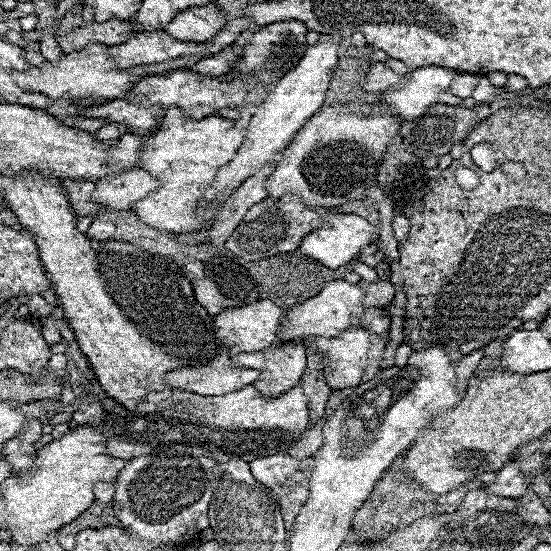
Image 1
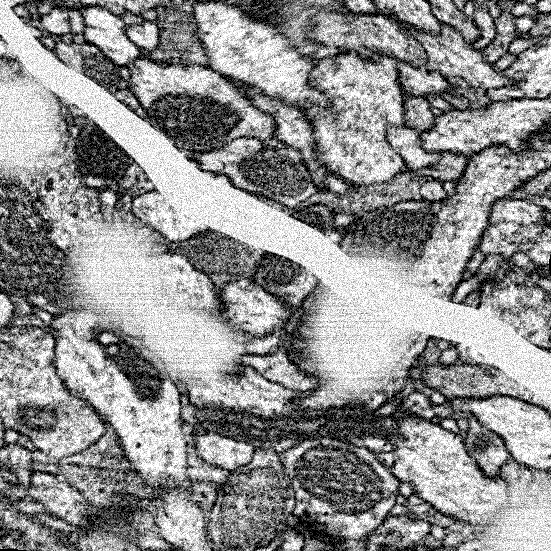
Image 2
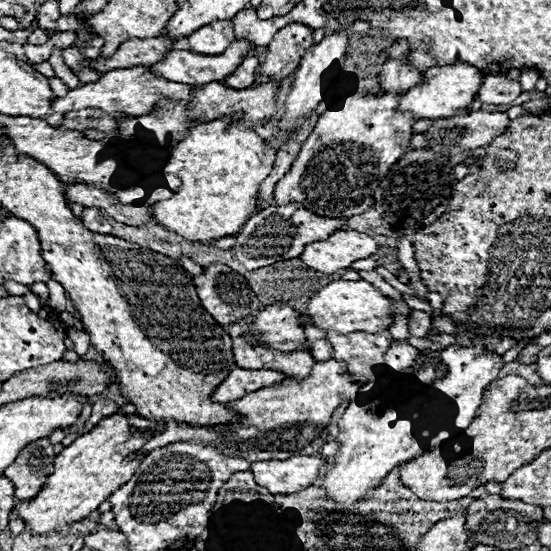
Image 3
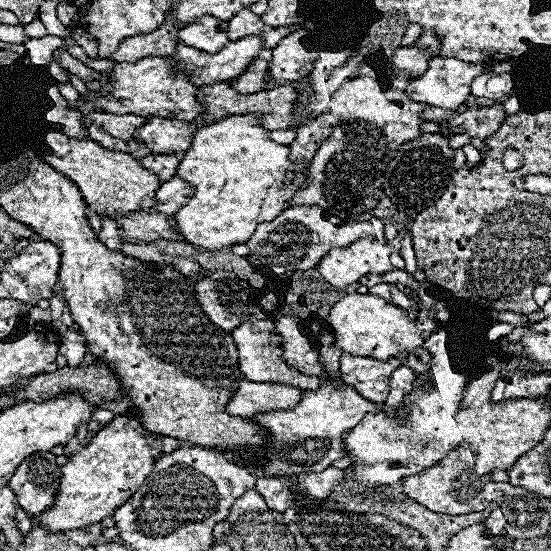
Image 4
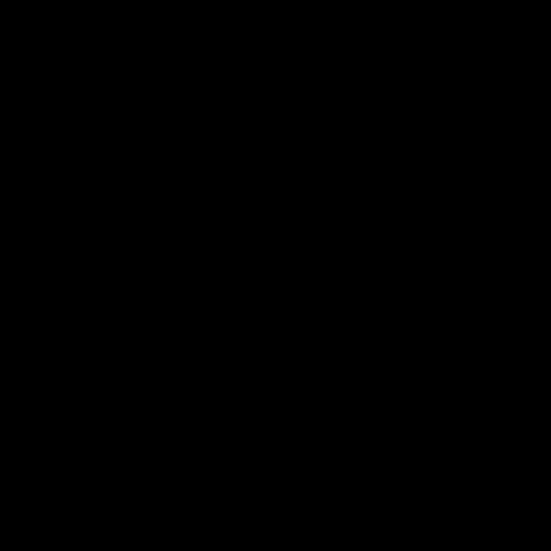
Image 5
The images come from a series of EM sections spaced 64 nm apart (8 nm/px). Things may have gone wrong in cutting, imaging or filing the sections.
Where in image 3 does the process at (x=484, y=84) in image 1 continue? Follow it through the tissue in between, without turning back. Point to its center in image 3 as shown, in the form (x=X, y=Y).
(x=496, y=90)

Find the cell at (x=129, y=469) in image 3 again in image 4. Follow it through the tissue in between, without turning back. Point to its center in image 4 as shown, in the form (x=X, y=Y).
(x=100, y=478)

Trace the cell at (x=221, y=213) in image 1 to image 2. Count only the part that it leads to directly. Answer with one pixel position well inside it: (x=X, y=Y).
(x=290, y=129)

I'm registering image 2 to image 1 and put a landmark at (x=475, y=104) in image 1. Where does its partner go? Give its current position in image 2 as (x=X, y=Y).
(x=64, y=37)

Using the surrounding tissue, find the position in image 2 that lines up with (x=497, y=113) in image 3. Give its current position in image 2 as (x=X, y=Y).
(x=57, y=44)

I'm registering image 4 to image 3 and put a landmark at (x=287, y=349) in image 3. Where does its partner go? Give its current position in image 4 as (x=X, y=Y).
(x=294, y=368)

